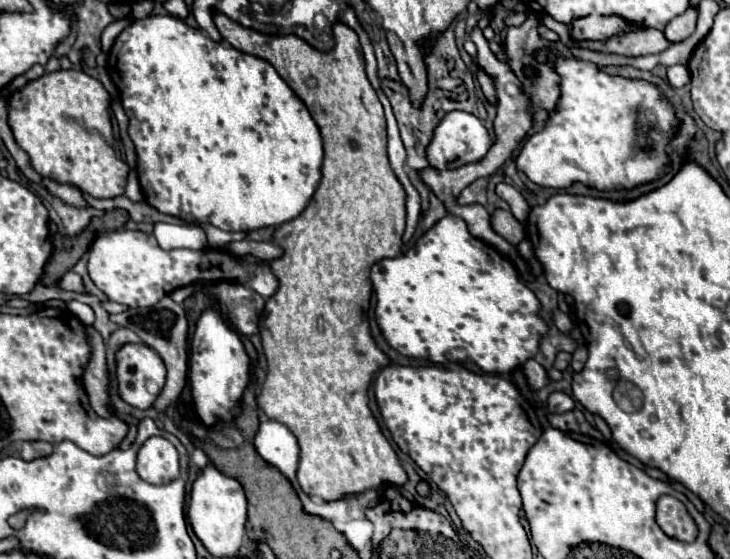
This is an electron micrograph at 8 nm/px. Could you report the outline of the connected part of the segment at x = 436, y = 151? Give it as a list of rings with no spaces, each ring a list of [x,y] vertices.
[[[451,111],[447,113],[433,131],[433,137],[427,145],[427,159],[433,169],[457,169],[461,165],[479,161],[485,157],[491,145],[491,137],[481,119],[467,111]]]

